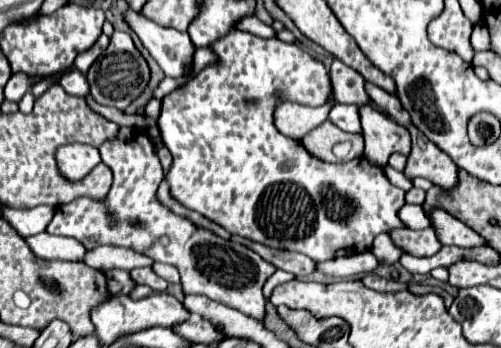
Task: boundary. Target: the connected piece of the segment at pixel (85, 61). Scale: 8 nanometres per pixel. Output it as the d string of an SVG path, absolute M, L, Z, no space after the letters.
M101 35L91 49L87 49L85 53L81 53L81 55L77 57L75 69L79 69L81 73L87 73L87 69L89 69L89 67L93 65L93 61L103 53L103 49L105 49L107 45L109 45L109 37L107 37L107 35Z

